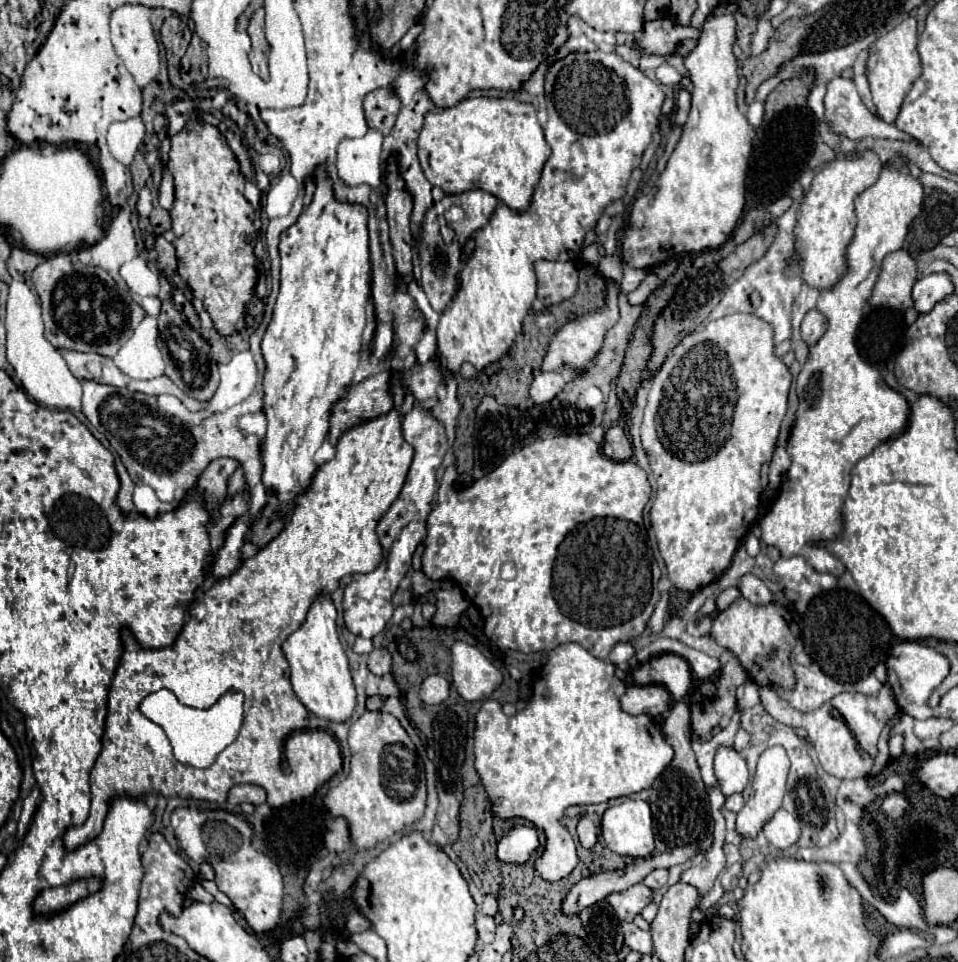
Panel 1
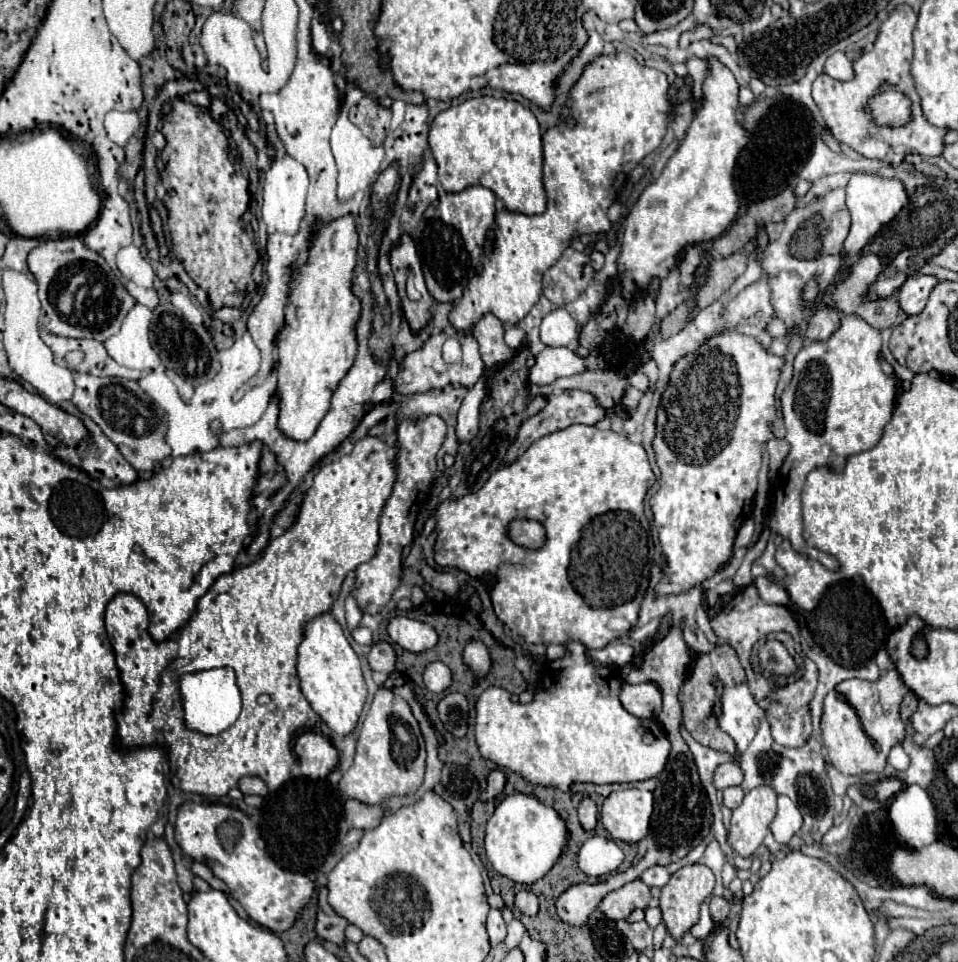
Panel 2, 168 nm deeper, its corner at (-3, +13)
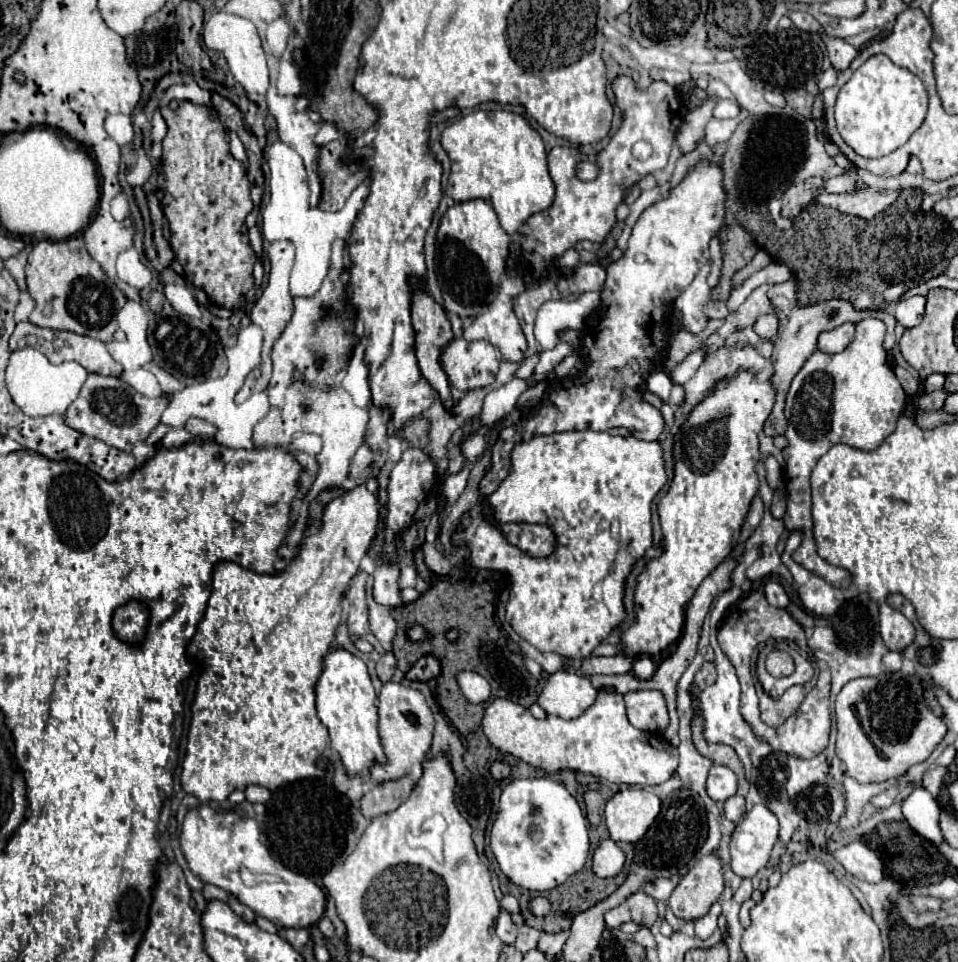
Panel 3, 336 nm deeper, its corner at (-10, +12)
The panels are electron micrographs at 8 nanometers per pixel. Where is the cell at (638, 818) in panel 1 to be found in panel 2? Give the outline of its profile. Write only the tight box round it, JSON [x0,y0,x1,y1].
[601,779,657,844]

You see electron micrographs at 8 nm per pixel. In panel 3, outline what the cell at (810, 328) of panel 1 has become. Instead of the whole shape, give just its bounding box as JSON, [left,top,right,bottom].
[818,323,854,353]

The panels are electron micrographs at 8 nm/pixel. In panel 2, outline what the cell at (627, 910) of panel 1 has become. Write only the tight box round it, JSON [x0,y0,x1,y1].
[599,880,651,920]

